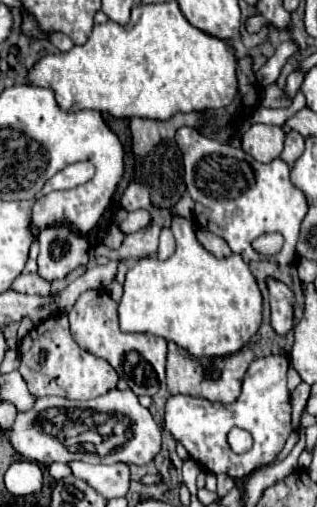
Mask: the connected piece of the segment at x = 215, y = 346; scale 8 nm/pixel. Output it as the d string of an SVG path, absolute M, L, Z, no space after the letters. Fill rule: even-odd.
M175 216L171 230L175 234L177 248L167 260L159 258L141 258L137 260L125 274L123 282L123 296L119 300L119 326L123 332L145 332L165 338L167 342L175 342L177 346L185 348L191 356L227 356L233 352L239 352L251 336L261 326L261 292L257 288L257 282L249 270L249 266L241 260L241 256L231 254L227 258L215 258L209 250L205 250L195 230L191 228L191 222L187 218Z

